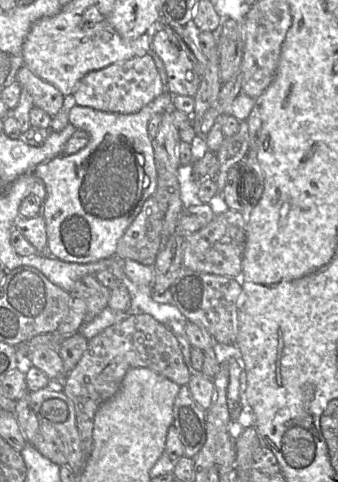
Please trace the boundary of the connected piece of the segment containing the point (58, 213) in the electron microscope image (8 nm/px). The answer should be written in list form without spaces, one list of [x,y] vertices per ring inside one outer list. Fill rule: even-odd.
[[[164,92],[133,114],[108,113],[69,103],[69,122],[77,130],[89,134],[87,145],[75,154],[59,155],[31,171],[43,180],[47,191],[42,215],[46,224],[49,255],[64,262],[79,264],[115,257],[119,239],[138,216],[146,200],[156,192],[157,169],[148,124],[154,115],[174,110],[173,97],[169,92]]]

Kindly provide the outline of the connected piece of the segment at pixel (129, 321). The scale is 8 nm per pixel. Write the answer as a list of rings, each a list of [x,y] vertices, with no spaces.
[[[149,314],[128,315],[89,339],[80,361],[67,374],[63,391],[74,404],[76,425],[87,458],[93,448],[97,410],[118,392],[126,373],[137,367],[148,368],[179,386],[187,385],[191,377],[174,333]]]

